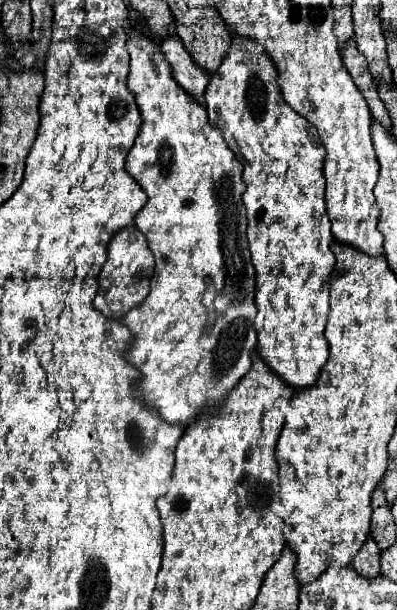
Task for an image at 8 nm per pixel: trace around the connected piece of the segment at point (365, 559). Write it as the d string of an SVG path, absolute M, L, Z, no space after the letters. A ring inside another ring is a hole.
M372 538L364 542L362 550L356 556L356 562L352 562L352 568L364 578L374 578L380 574L380 548Z

